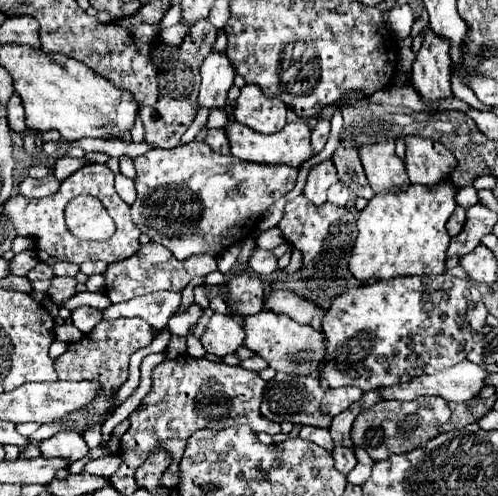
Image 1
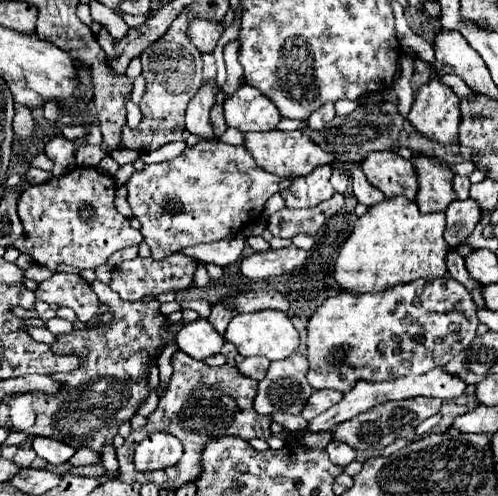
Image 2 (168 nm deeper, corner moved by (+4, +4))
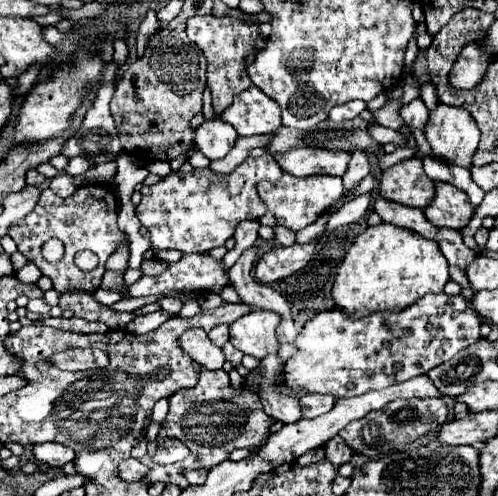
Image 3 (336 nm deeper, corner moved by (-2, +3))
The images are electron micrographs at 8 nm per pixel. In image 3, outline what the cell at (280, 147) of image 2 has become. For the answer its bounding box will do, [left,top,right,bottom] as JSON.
[277,148,351,178]

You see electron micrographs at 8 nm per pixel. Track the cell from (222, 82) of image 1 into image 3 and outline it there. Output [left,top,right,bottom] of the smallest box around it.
[195,118,237,160]

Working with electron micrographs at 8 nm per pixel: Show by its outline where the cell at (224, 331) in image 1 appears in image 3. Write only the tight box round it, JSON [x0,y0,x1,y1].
[181,328,225,370]

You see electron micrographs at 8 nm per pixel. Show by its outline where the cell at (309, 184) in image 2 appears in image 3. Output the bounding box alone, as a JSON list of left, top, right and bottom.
[259,174,343,230]

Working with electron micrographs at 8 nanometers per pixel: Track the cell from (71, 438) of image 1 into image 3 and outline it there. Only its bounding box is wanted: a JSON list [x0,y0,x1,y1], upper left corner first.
[33,442,75,468]

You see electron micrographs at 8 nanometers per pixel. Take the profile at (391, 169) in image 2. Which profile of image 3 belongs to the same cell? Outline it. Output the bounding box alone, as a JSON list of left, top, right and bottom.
[379,158,435,208]

